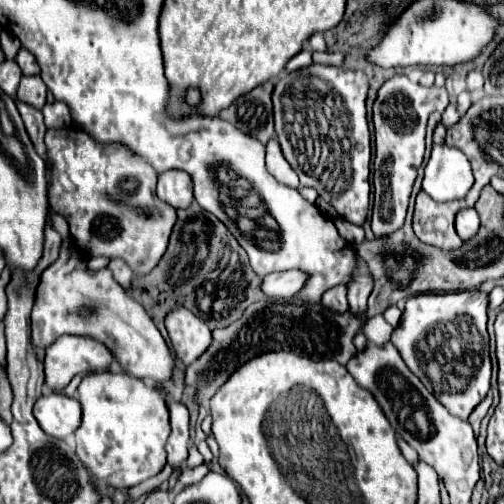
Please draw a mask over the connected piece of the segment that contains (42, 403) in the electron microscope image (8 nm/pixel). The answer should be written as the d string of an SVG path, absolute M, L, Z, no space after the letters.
M45 393L35 403L35 419L45 433L65 439L81 425L81 405L65 393Z

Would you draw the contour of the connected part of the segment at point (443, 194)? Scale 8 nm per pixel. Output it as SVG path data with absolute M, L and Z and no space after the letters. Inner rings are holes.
M433 145L431 157L425 165L423 191L435 201L453 201L467 195L473 187L473 171L469 159L459 151L443 145Z

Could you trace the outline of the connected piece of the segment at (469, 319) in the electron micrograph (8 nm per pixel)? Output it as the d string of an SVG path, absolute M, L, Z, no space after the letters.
M423 293L407 299L391 343L401 353L405 365L455 417L467 421L475 405L487 395L491 381L487 293Z

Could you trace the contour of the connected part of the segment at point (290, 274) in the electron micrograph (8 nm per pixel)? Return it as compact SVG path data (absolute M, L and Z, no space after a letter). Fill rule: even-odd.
M299 269L263 277L263 293L273 299L291 299L301 291L301 285L305 285L305 273L301 273Z

